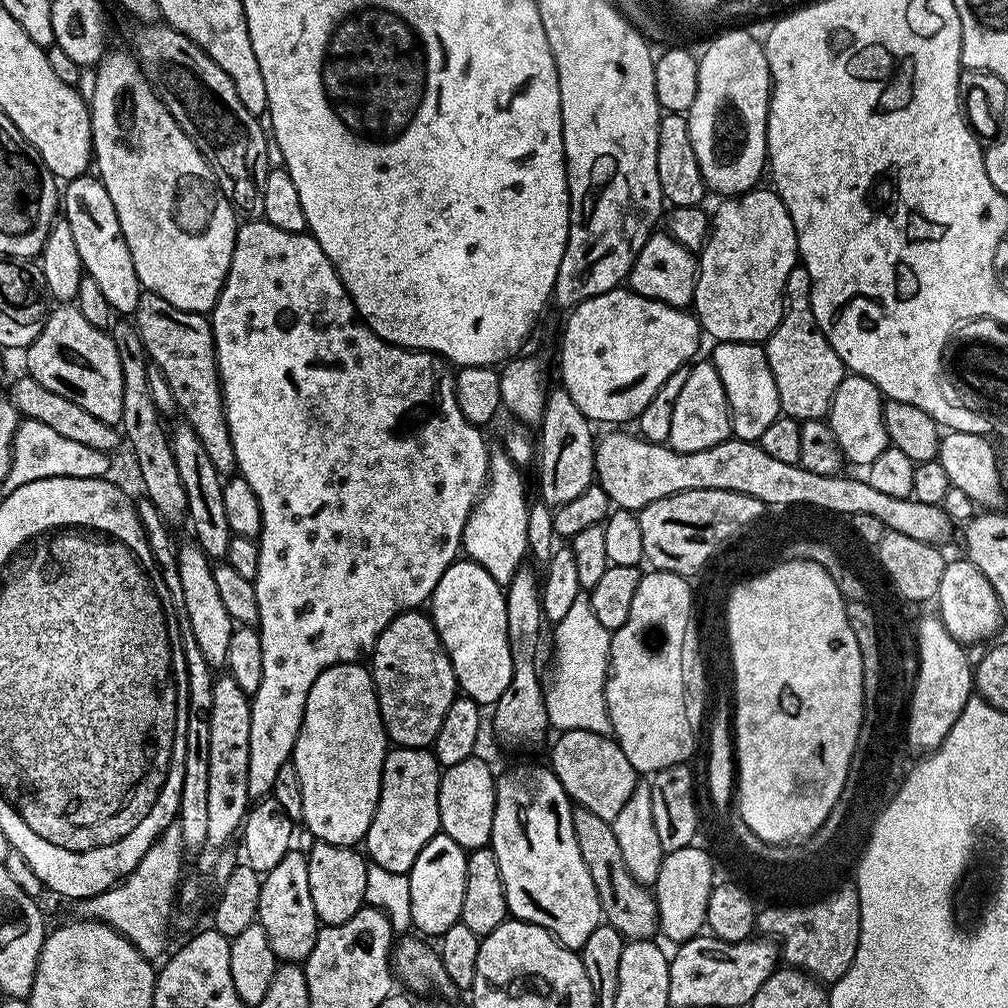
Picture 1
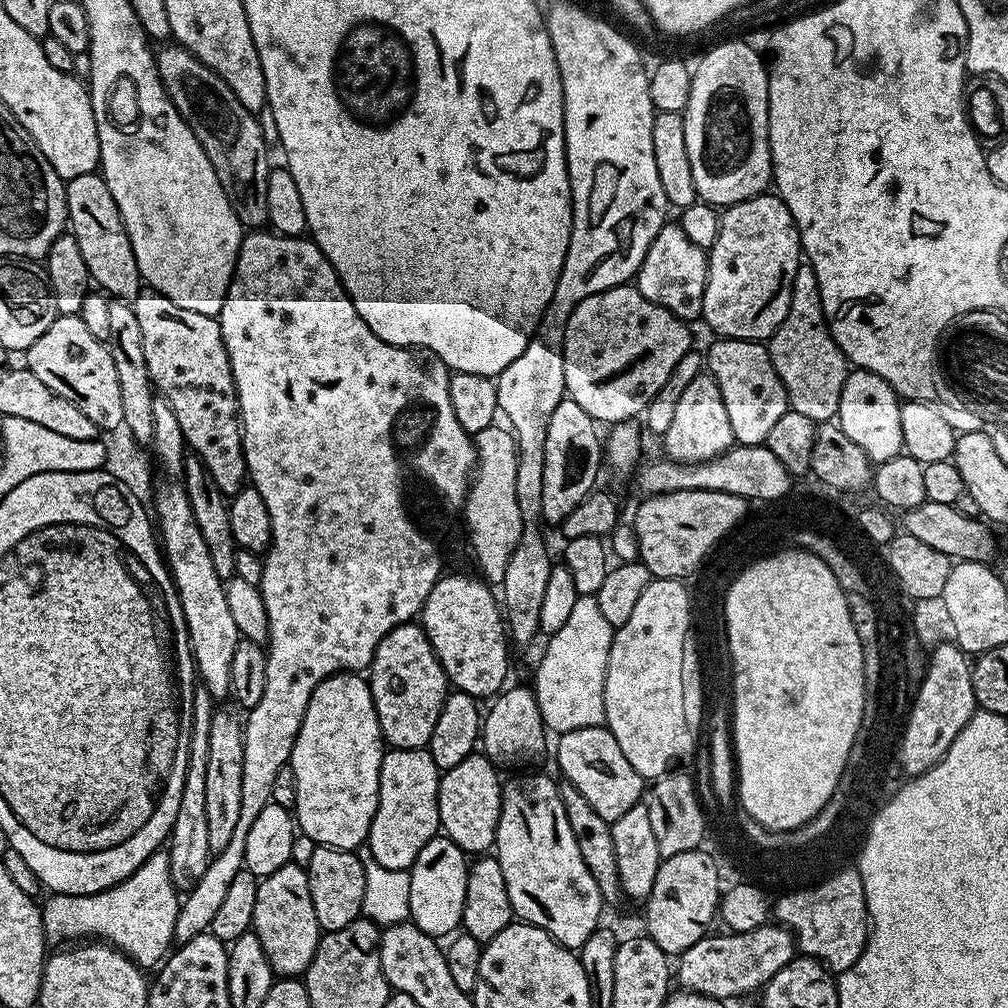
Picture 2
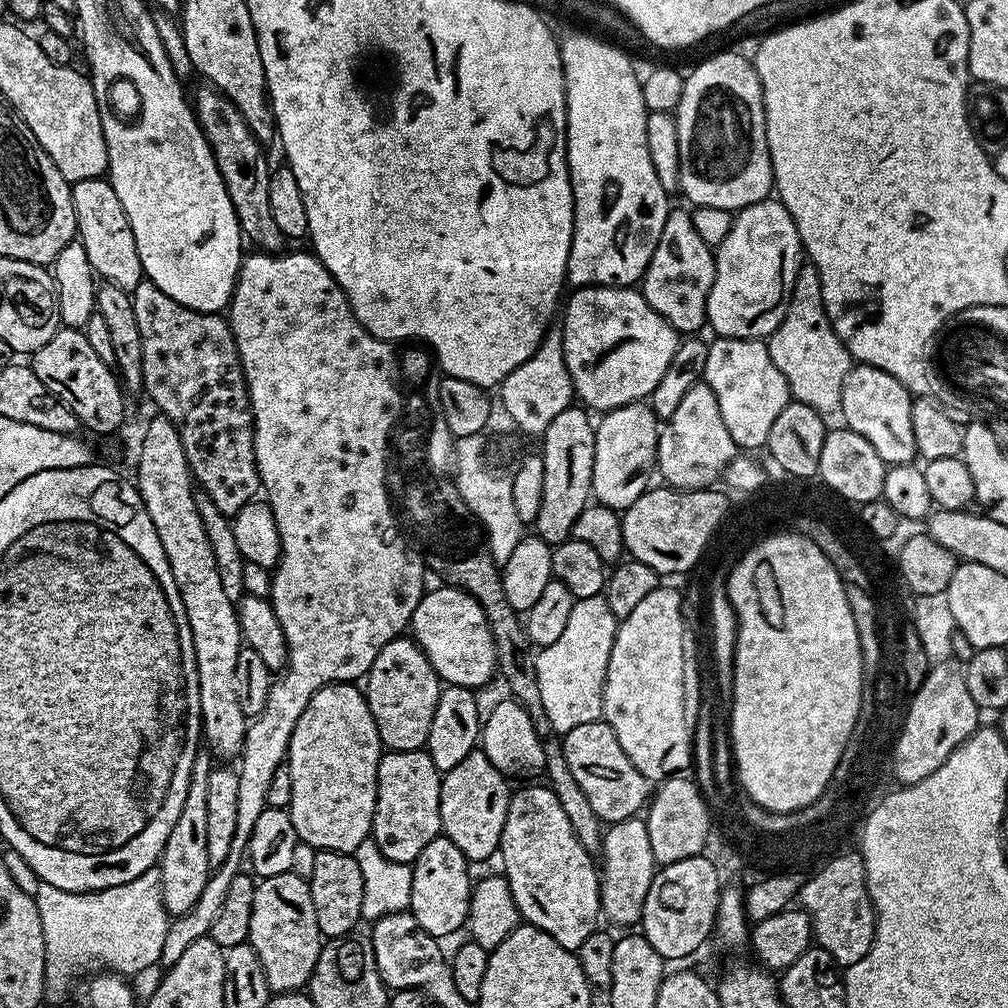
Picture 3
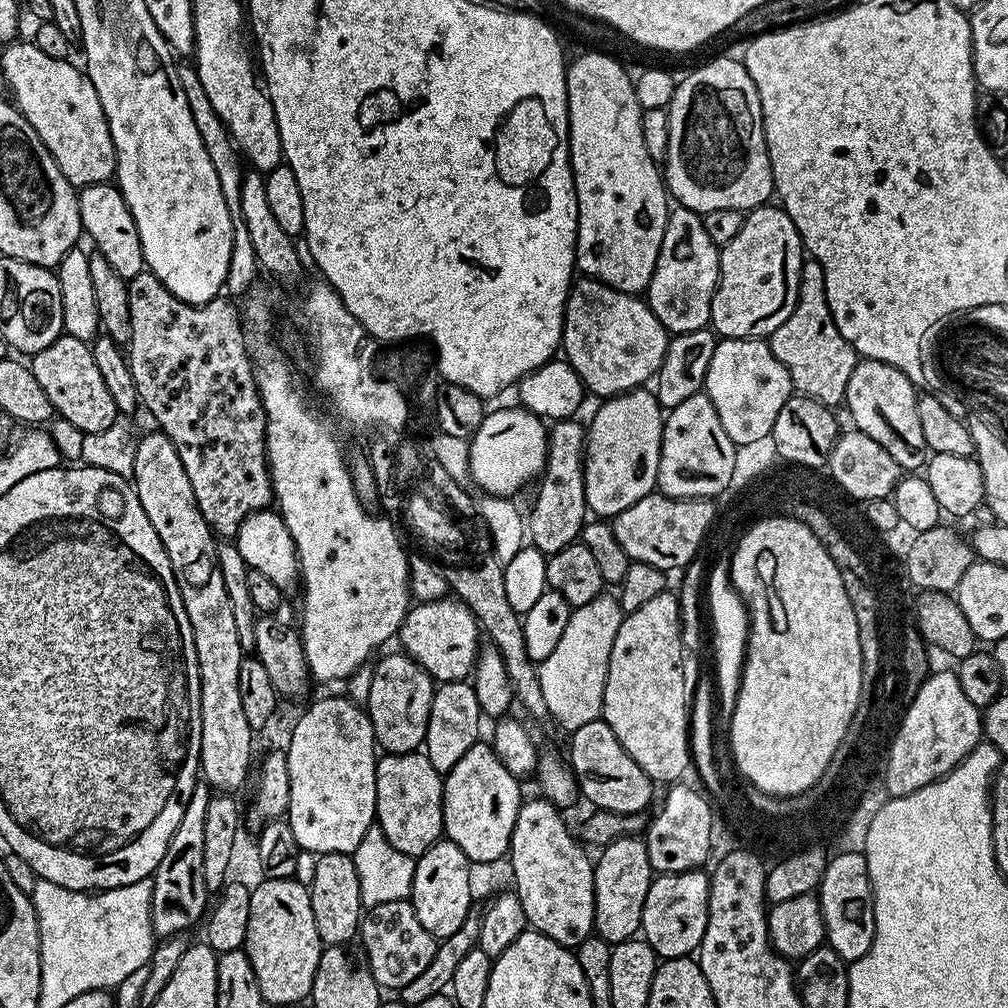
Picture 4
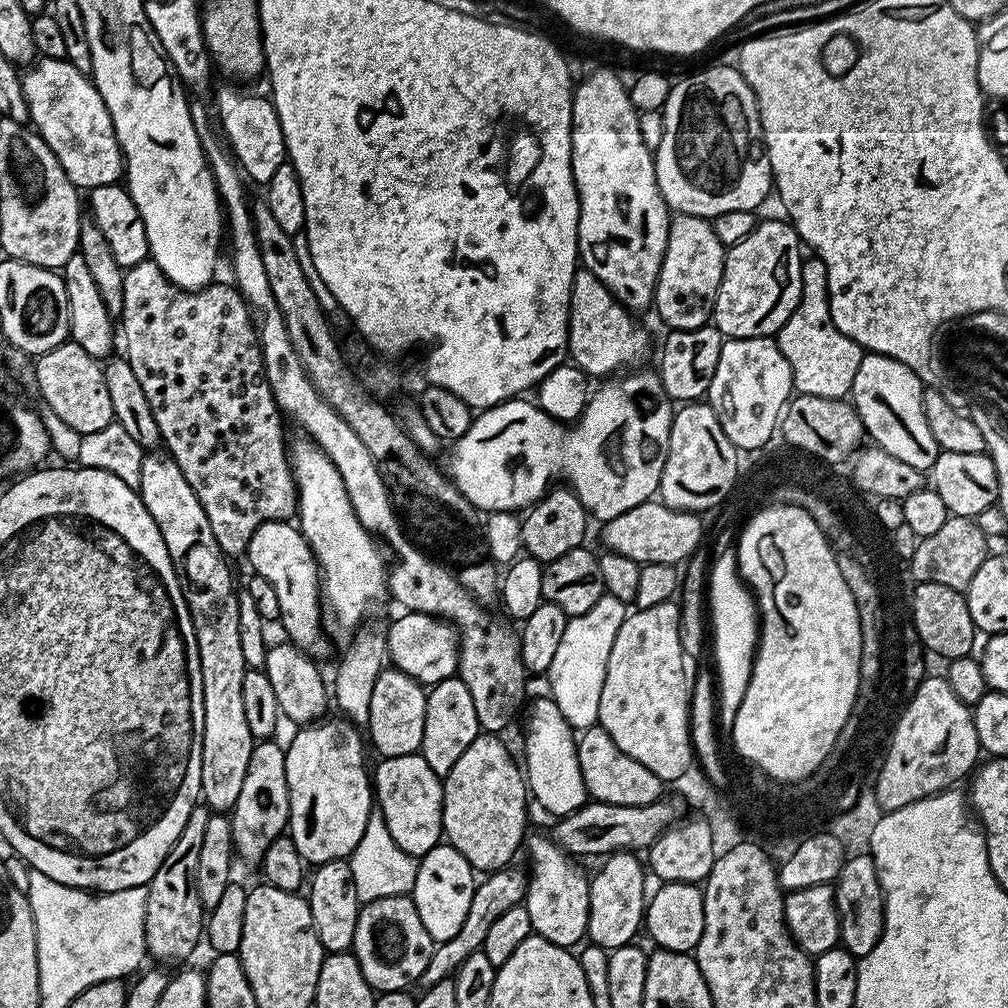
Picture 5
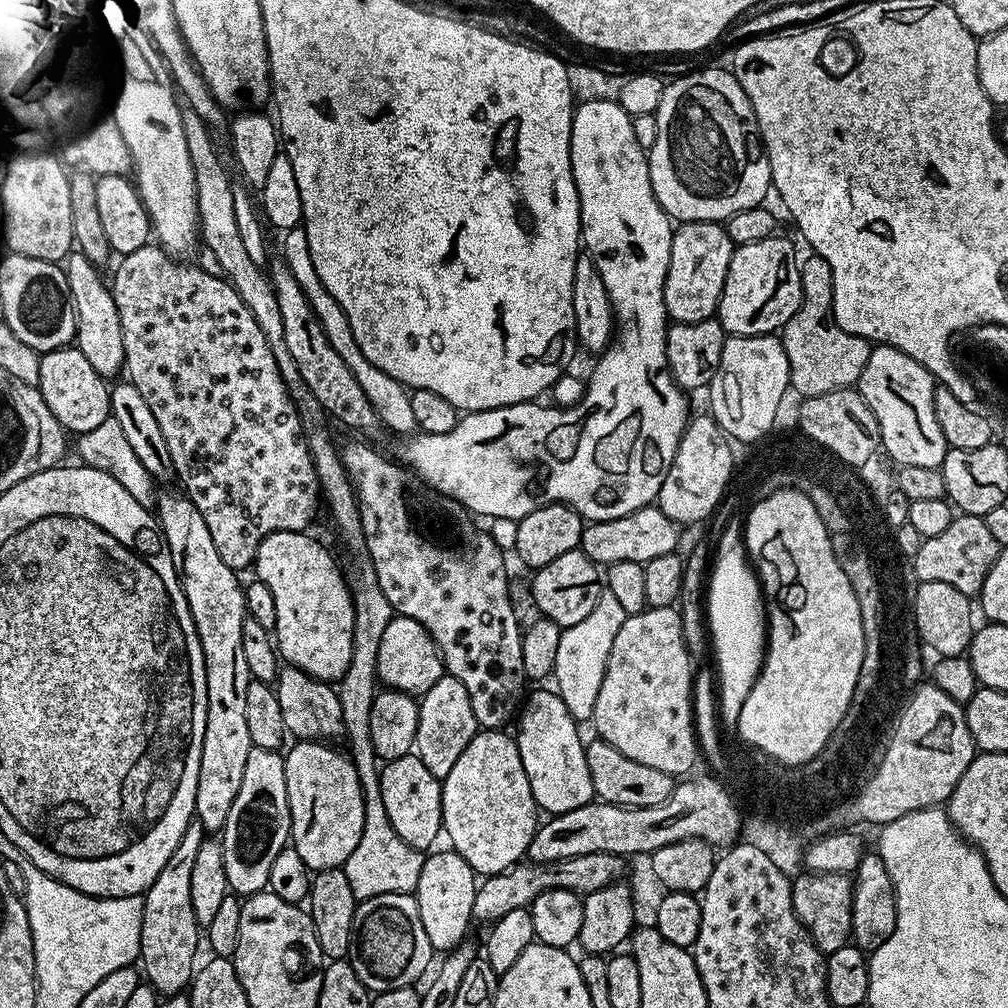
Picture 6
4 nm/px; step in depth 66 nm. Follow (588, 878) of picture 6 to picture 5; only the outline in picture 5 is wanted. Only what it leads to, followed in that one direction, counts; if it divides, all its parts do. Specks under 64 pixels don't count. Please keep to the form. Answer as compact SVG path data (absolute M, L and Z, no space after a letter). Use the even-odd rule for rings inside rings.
M518 864L505 865L501 869L496 869L493 873L489 873L478 885L471 898L469 913L461 930L454 938L447 942L437 945L433 951L427 968L422 972L417 985L421 989L430 988L437 985L442 980L449 979L456 971L459 971L466 958L471 953L479 951L485 942L487 931L499 915L504 914L506 910L510 910L514 905L523 903L528 893L528 877L527 869ZM485 880L485 881L484 881Z

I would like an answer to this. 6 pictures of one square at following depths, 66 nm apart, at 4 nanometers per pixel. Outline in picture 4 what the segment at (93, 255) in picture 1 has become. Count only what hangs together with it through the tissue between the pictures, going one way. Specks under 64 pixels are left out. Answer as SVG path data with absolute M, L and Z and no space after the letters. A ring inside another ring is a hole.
M109 182L106 184L91 184L90 186L86 186L85 188L79 189L78 192L80 198L80 226L85 237L89 236L90 239L93 240L95 251L100 252L102 254L102 258L106 258L106 262L110 262L110 266L114 266L114 271L120 275L123 280L133 280L135 276L138 275L139 272L145 271L146 265L144 263L144 255L142 254L142 242L138 238L138 226L134 226L134 218L130 214L130 210L126 206L126 202L124 201L124 196L120 192L119 187L115 183Z

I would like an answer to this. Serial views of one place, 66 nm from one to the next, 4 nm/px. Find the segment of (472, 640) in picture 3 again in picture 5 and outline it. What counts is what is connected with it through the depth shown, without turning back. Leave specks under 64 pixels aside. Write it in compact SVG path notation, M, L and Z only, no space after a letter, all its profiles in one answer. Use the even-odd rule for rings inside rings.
M405 611L400 615L404 616L387 625L387 659L391 667L410 674L410 678L425 686L453 679L460 666L460 637L457 629L449 621L430 614Z

